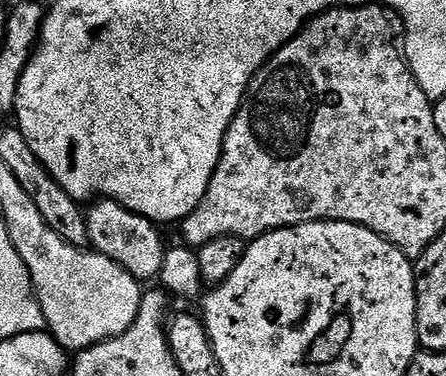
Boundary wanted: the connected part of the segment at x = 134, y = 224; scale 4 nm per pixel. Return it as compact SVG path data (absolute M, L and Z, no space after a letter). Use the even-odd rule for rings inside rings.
M100 199L93 202L86 211L88 217L88 236L92 242L91 250L100 255L110 257L126 273L130 273L141 281L155 280L162 269L162 261L166 250L166 242L160 236L161 228L146 217L126 209L113 199Z

